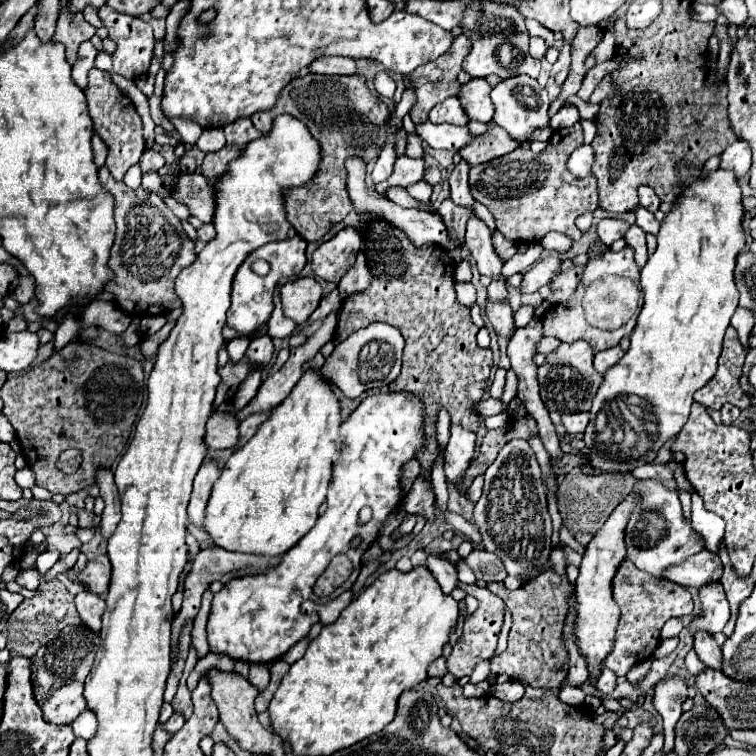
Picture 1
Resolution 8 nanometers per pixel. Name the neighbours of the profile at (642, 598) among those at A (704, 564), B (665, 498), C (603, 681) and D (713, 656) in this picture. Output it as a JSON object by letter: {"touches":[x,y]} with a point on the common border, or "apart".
{"A":{"touches":[674,581]},"B":{"touches":[643,570]},"C":{"touches":[610,670]},"D":"apart"}

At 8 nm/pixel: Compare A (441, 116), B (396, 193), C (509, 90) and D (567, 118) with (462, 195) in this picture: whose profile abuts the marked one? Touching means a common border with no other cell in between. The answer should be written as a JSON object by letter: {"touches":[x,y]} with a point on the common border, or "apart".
{"A":"apart","B":"apart","C":"apart","D":"apart"}

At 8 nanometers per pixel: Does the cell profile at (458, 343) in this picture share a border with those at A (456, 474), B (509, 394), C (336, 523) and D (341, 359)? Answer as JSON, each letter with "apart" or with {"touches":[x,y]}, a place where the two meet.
{"A":{"touches":[464,428]},"B":"apart","C":{"touches":[424,415]},"D":{"touches":[393,327]}}

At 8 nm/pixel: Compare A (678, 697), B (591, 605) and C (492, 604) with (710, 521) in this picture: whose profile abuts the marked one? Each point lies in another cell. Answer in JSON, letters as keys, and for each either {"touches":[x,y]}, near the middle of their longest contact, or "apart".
{"A":"apart","B":"apart","C":"apart"}

